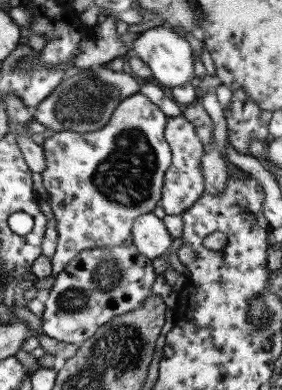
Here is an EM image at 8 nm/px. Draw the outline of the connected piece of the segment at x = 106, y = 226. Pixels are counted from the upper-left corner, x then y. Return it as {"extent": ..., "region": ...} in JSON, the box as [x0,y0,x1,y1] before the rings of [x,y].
{"extent":[41,92,171,277],"region":[[[137,92],[115,106],[101,129],[90,132],[59,131],[43,141],[41,148],[46,168],[41,176],[57,231],[57,246],[49,258],[53,277],[65,268],[74,254],[85,249],[126,244],[135,217],[153,212],[161,198],[165,171],[171,164],[169,144],[163,137],[166,119],[166,115],[151,100]]]}

